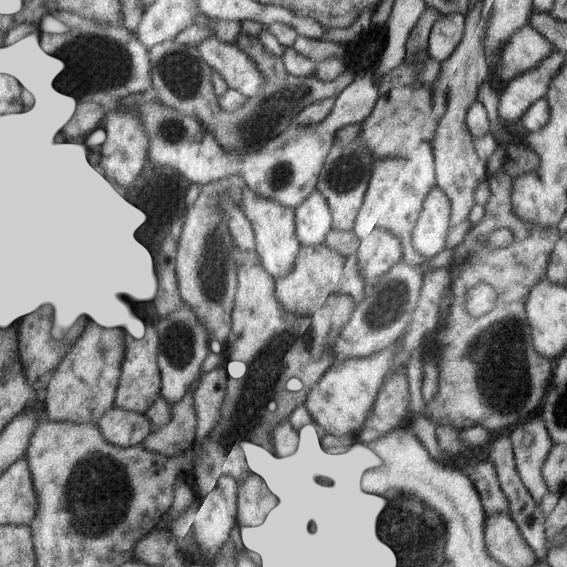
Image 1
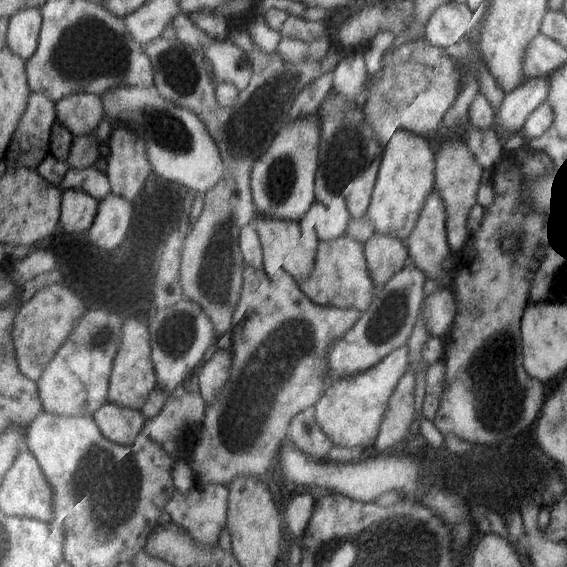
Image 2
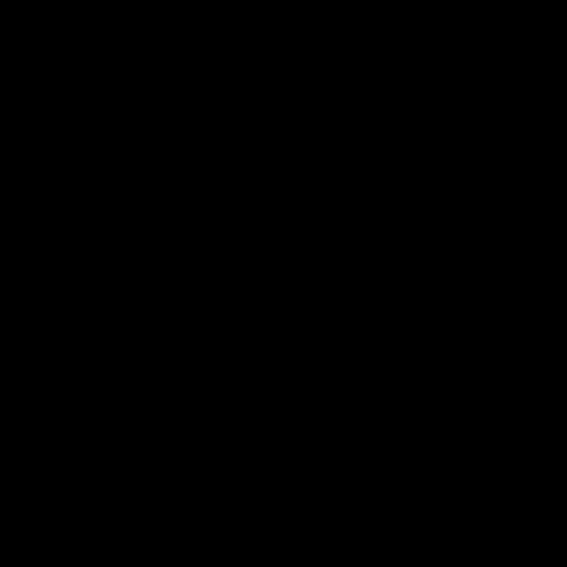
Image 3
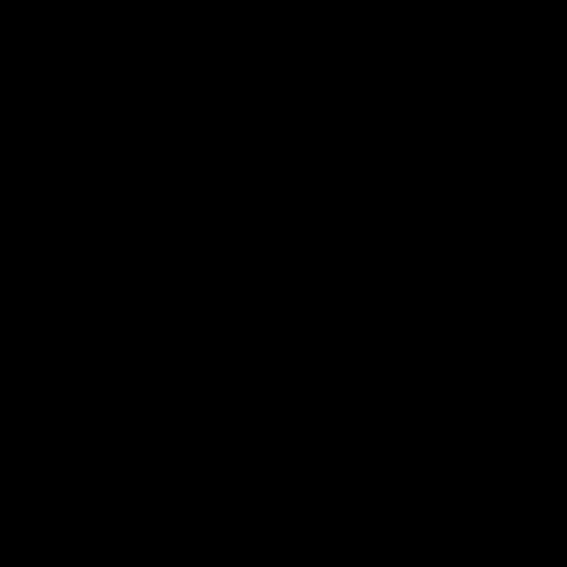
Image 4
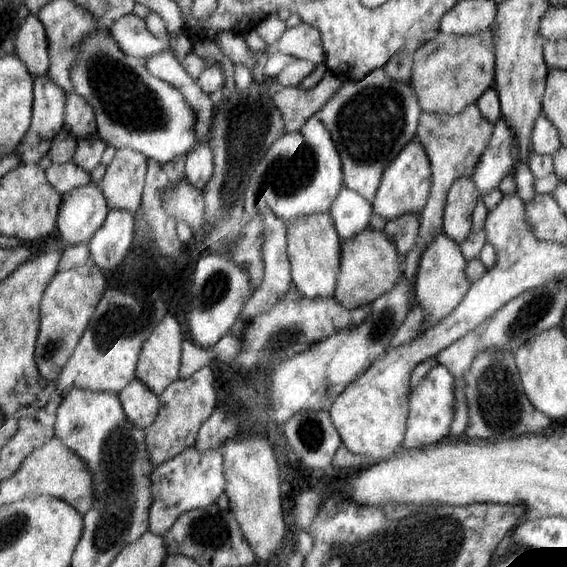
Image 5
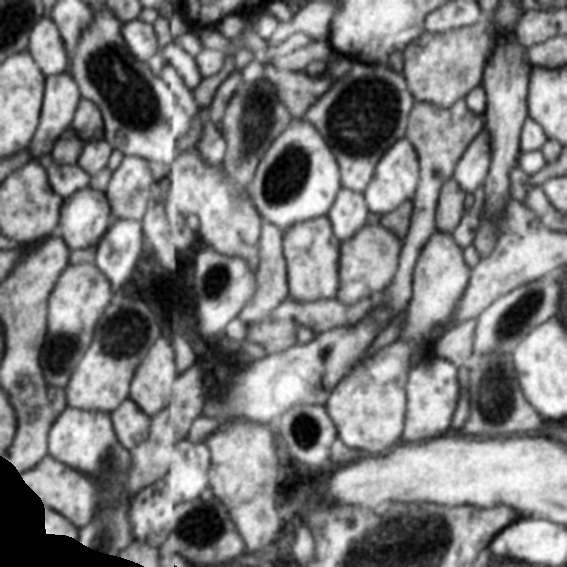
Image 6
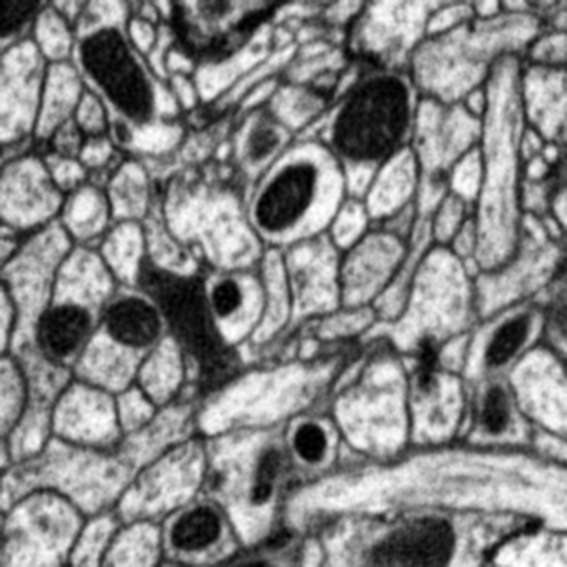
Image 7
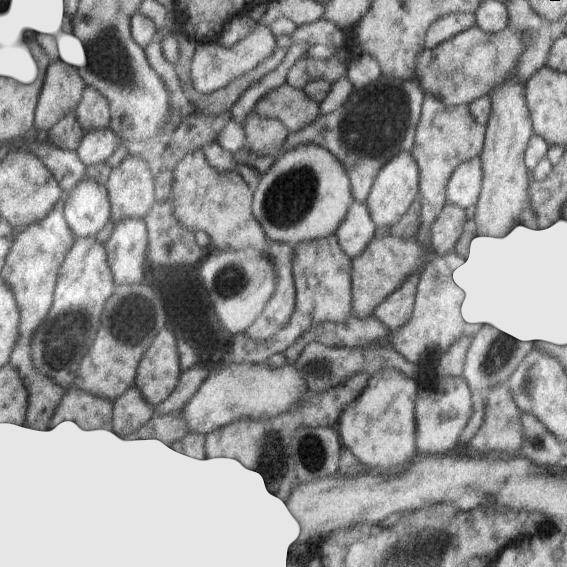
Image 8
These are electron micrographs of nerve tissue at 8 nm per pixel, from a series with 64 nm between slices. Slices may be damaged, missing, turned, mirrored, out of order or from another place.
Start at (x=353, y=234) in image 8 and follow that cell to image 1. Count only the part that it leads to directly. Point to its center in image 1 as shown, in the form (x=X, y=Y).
(x=314, y=219)

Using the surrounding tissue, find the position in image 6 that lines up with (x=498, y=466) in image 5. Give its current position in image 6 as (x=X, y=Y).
(x=488, y=466)

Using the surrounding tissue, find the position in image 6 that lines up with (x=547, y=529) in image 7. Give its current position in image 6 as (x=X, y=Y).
(x=547, y=520)

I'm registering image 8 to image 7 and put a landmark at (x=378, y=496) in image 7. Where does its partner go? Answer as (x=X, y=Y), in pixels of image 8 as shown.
(x=373, y=503)

